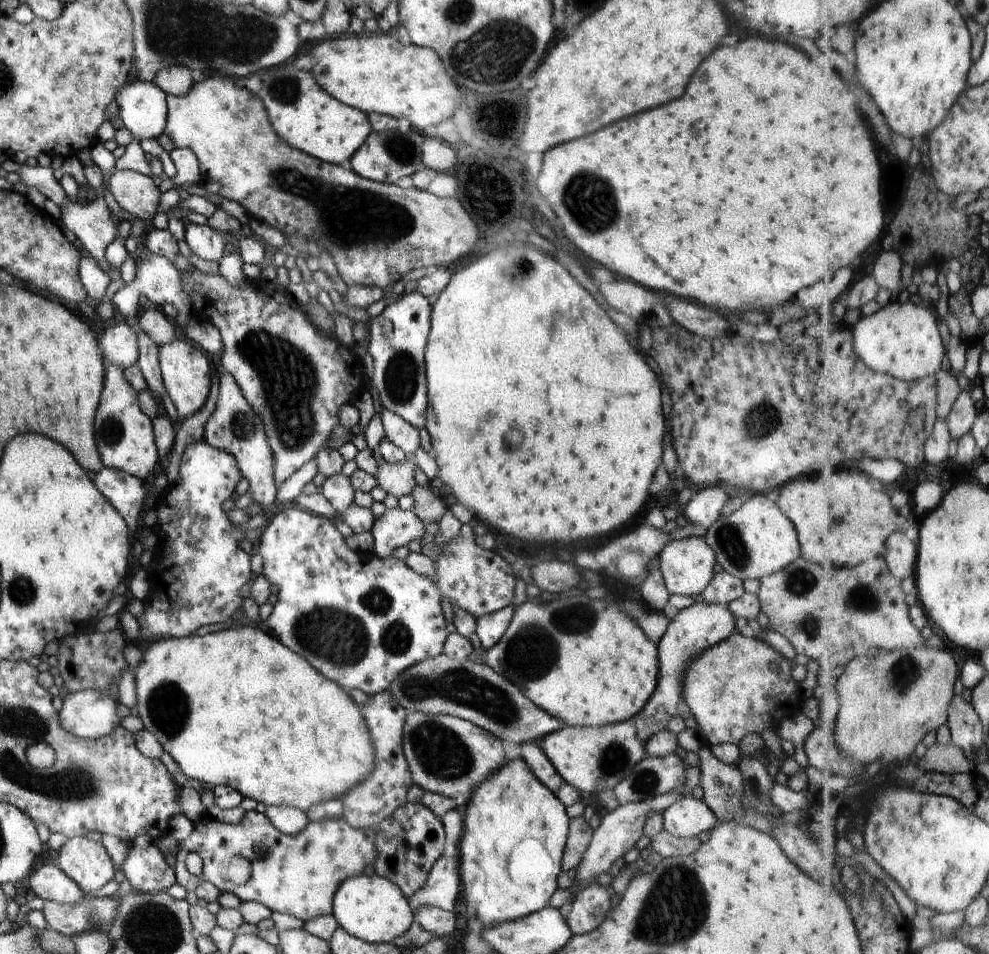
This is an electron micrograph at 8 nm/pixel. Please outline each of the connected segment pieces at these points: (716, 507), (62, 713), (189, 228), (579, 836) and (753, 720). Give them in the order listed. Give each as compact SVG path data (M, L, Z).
M712 485L702 488L684 508L688 522L704 526L707 530L720 518L722 507L731 495L727 487Z
M98 689L78 691L77 693L63 692L63 706L59 711L59 725L70 734L86 740L96 740L108 736L122 718L118 716L116 699L112 694L106 694Z
M192 222L185 225L184 242L190 250L204 260L218 260L226 254L228 248L233 248L235 241L223 237L216 230L206 225Z
M584 817L569 820L569 835L561 862L562 871L574 871L582 862L583 854L593 837L593 831Z
M735 630L724 642L706 649L691 662L683 677L683 707L694 714L703 743L732 743L737 746L746 735L754 733L761 736L763 730L776 729L787 717L809 713L809 703L803 698L798 684L805 668L802 662L787 661L756 636L744 636Z

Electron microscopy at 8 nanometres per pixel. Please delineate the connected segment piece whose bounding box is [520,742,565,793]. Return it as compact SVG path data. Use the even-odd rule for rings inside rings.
M521 743L520 756L529 766L529 769L540 779L540 782L553 793L565 783L565 780L556 772L550 759L535 743Z

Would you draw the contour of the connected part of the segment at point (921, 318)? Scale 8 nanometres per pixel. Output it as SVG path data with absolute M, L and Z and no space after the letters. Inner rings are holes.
M899 300L888 303L876 314L862 318L858 315L851 318L855 332L855 349L862 356L862 360L872 366L872 370L878 370L885 375L890 375L902 380L920 380L930 375L936 374L944 366L948 352L947 343L944 342L940 334L940 324L938 324L936 311L929 305L916 305L908 300L900 304Z

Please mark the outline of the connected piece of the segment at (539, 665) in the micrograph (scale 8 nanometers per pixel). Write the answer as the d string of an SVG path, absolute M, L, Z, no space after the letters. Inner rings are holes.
M584 594L576 596L576 598L560 598L538 596L533 599L527 599L526 602L514 609L514 616L508 625L508 630L504 636L491 649L486 651L486 660L484 662L499 673L512 684L515 684L536 706L539 706L544 712L551 714L558 720L567 724L568 727L601 727L619 722L624 722L633 716L636 716L644 705L650 700L652 693L656 690L657 680L659 677L659 658L657 644L648 639L648 636L642 632L642 628L637 623L636 614L628 615L627 612L620 607L620 602L614 599L608 600L592 600L586 598Z

